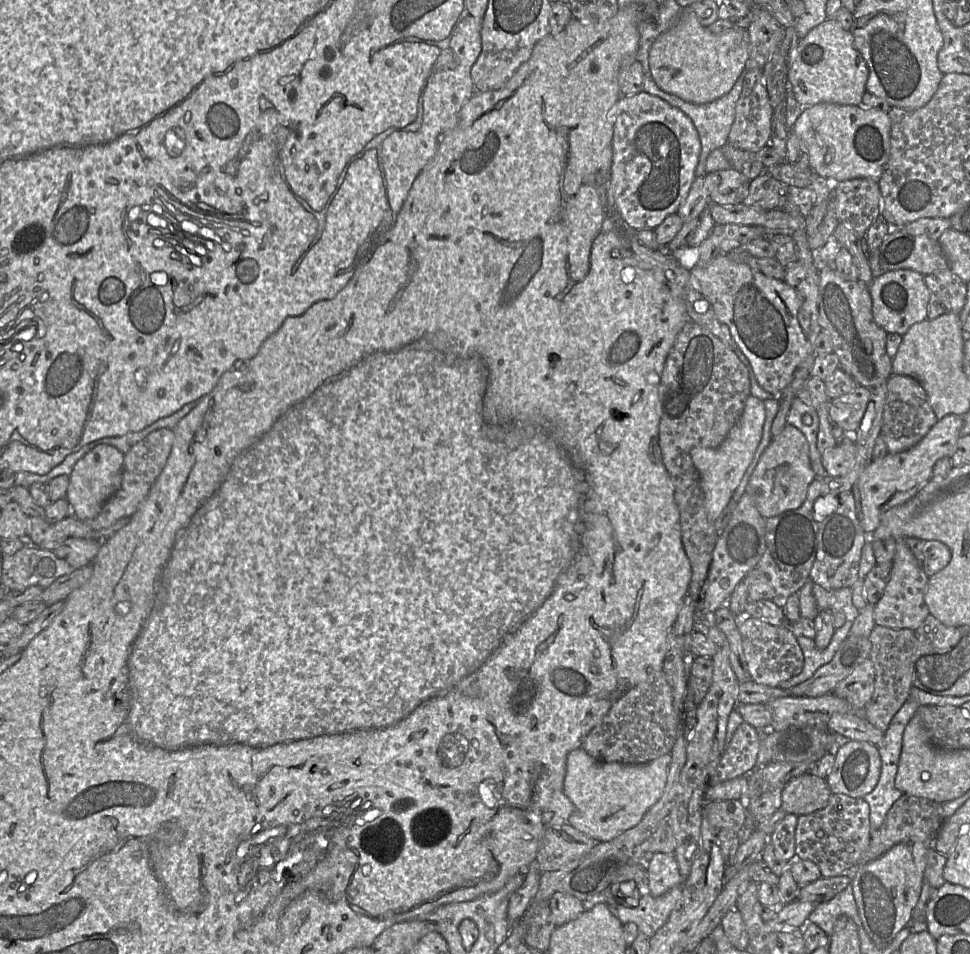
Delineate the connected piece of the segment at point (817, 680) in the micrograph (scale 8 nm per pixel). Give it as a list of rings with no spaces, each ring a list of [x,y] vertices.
[[[848,635],[833,658],[806,681],[788,689],[790,697],[820,697],[832,693],[836,685],[859,664],[869,659],[871,642],[865,636]]]

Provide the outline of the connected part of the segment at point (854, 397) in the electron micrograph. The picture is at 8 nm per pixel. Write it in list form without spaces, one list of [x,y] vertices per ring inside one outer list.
[[[858,386],[852,392],[830,399],[829,418],[835,426],[847,432],[856,432],[863,419],[871,397],[871,390]]]

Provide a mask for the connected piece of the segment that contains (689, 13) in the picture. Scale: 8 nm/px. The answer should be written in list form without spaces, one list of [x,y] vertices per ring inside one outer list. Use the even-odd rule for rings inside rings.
[[[682,8],[676,22],[661,33],[649,51],[649,68],[657,86],[680,99],[707,104],[727,94],[748,68],[749,33],[747,28],[734,27],[723,34],[714,34],[703,26],[690,8]]]

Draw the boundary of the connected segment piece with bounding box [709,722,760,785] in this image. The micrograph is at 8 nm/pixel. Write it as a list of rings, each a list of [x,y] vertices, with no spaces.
[[[742,722],[726,746],[709,785],[716,785],[751,772],[756,765],[759,747],[760,732]]]

